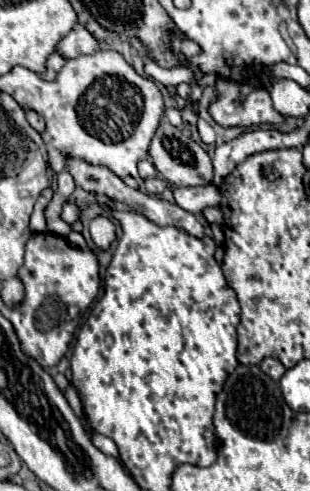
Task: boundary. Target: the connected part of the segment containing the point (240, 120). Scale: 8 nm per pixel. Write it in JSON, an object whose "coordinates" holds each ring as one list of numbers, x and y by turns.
{"coordinates":[[217,82,219,100,211,104,209,112,213,120,221,126,251,126,251,124,281,124,285,116,281,116,271,102,267,90,253,90,251,96,237,106,233,98,237,98,241,86,229,86,229,82]]}

